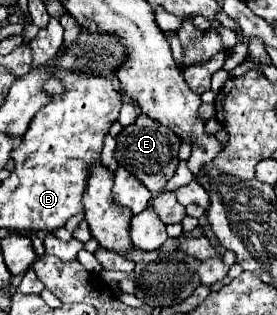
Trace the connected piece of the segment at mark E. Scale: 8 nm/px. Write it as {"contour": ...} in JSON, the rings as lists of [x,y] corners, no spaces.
{"contour":[[[140,114],[138,120],[124,128],[118,138],[116,138],[116,160],[122,168],[126,168],[128,172],[132,172],[150,192],[160,192],[166,182],[174,176],[176,172],[176,166],[178,166],[178,150],[180,150],[180,140],[178,136],[170,130],[170,128],[164,128],[160,124],[156,124],[154,120],[150,120],[148,116]]]}

